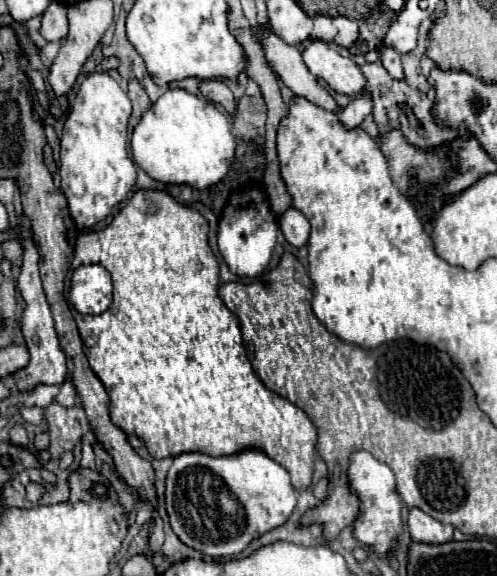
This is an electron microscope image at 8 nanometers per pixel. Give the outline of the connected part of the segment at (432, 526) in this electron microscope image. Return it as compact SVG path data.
M410 509L408 529L412 541L422 541L428 545L442 545L446 541L452 541L452 533L454 533L452 525L440 523L420 509Z

